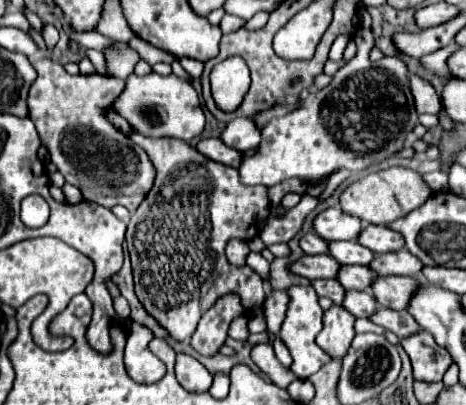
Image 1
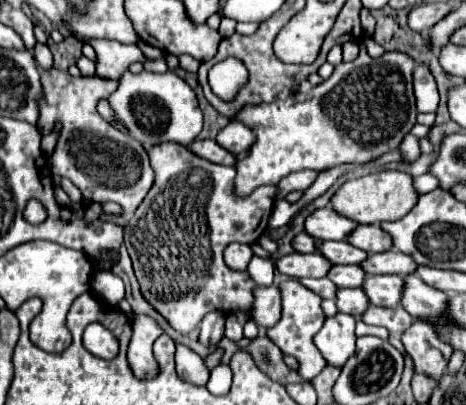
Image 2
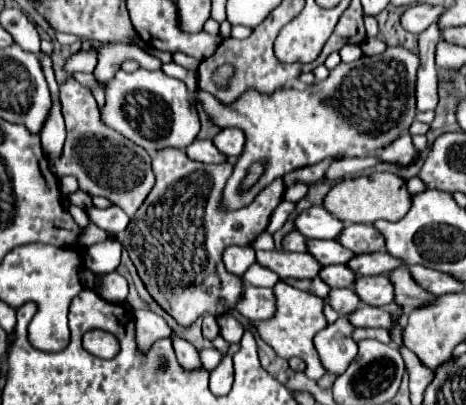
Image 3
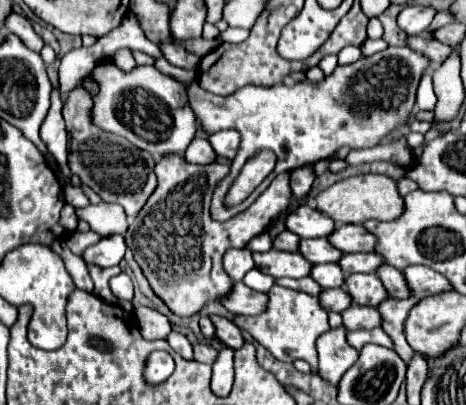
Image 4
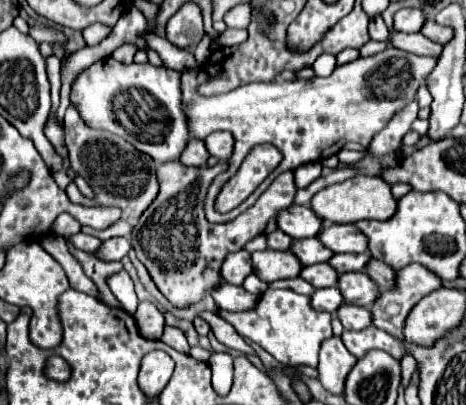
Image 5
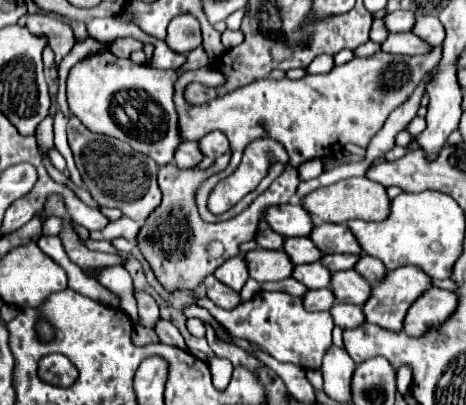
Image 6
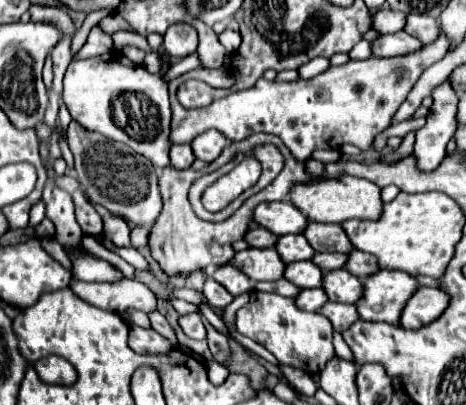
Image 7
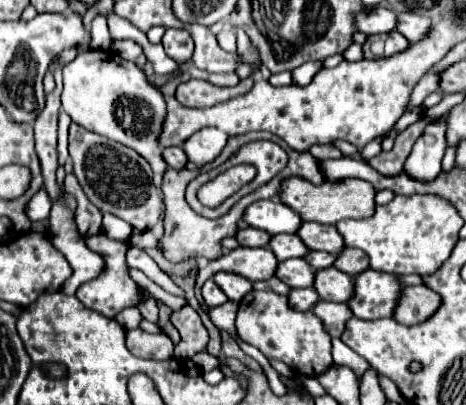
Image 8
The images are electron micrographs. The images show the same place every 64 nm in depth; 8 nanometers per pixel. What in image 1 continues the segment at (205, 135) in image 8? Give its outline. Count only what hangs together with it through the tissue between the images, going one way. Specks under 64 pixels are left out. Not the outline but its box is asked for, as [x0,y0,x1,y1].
[222,116,260,152]

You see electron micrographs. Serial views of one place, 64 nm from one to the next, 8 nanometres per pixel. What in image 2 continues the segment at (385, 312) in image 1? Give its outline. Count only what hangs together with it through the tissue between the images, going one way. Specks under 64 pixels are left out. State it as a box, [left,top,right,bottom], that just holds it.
[362,306,412,334]

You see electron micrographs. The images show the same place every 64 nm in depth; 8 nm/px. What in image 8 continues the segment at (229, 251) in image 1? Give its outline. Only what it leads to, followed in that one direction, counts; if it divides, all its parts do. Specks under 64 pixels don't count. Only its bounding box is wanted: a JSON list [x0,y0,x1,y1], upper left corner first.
[214,272,252,302]

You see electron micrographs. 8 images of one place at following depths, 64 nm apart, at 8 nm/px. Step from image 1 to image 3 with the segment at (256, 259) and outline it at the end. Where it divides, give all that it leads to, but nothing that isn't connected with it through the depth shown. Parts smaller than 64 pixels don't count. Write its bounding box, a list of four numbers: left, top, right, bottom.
[244,262,280,288]

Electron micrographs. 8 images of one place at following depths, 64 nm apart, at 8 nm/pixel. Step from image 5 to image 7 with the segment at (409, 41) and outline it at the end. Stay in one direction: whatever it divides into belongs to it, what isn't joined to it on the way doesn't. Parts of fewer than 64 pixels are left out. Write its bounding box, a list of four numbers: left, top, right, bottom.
[372,32,422,56]

